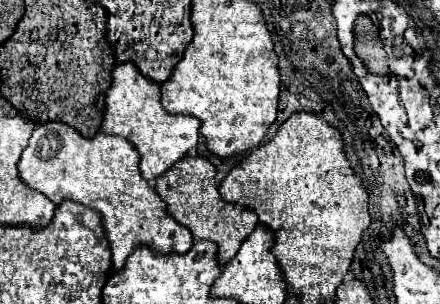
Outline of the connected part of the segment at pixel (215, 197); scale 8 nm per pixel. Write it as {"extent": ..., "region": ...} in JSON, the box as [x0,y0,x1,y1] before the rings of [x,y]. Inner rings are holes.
{"extent":[157,157,257,265],"region":[[[185,157],[171,167],[171,171],[157,177],[157,195],[167,207],[167,213],[183,227],[191,231],[195,239],[207,239],[217,243],[217,261],[225,265],[235,257],[241,243],[257,229],[257,217],[241,205],[225,203],[219,197],[215,183],[215,167],[203,157]]]}

